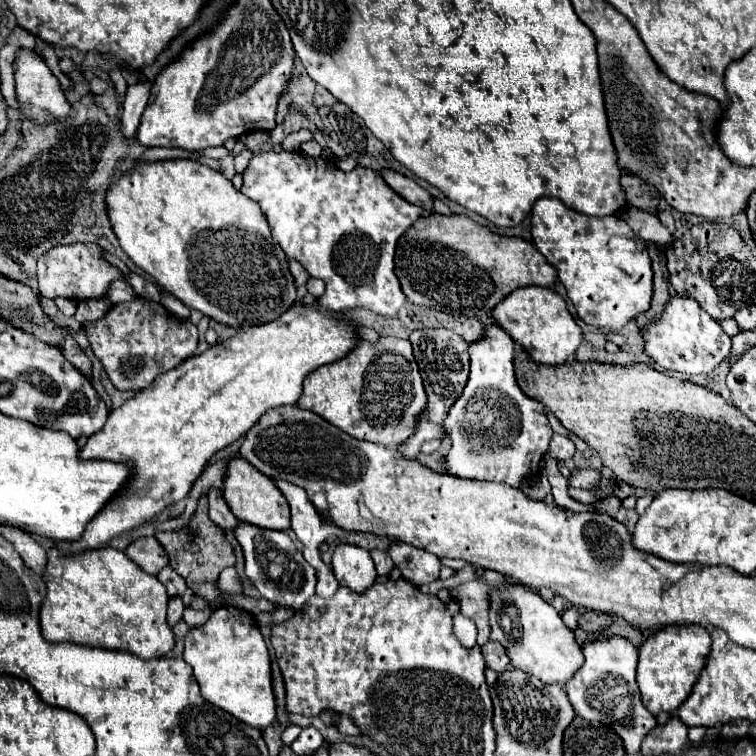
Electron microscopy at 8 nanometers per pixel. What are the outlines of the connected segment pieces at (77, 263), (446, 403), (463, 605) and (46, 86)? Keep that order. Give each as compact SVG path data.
M71 243L59 245L39 257L37 265L39 277L39 293L43 299L65 297L73 301L87 301L87 299L101 299L107 297L109 285L115 279L121 279L121 271L105 259L105 251L97 243Z
M417 329L409 335L409 341L413 345L413 355L417 359L425 393L427 393L427 411L431 411L427 417L435 421L437 425L443 425L447 419L447 413L451 405L459 399L463 393L463 387L467 383L469 375L469 357L467 357L467 341L461 339L455 331L449 329Z
M463 583L451 587L451 599L459 603L459 613L469 617L477 625L477 643L485 645L489 641L489 621L487 621L487 585L485 583Z
M19 49L17 57L13 61L15 71L15 93L19 109L25 117L29 117L35 123L51 123L61 121L69 113L69 103L61 91L61 85L57 77L51 73L51 69L45 65L45 61L31 49Z

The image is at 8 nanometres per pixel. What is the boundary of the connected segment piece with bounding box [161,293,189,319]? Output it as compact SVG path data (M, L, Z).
M161 295L161 305L163 307L167 307L175 317L179 317L179 319L189 319L189 307L185 307L179 299L175 299L175 297L171 297L171 295Z

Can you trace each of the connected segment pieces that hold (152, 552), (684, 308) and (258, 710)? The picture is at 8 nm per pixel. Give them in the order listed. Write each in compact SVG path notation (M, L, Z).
M139 537L139 539L135 539L125 549L125 555L149 575L157 575L159 569L163 569L169 563L165 549L161 547L161 543L155 537Z
M673 293L663 313L643 327L643 351L661 367L681 373L711 373L729 355L731 337L719 329L719 323L705 313L697 301Z
M235 605L215 609L205 625L187 633L183 659L193 667L201 695L211 705L231 713L239 721L259 731L267 729L275 721L277 701L273 693L271 659L251 613Z

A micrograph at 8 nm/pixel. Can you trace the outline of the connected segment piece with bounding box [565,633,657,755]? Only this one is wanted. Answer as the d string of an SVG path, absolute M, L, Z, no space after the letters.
M603 633L603 637L599 635L597 639L583 643L581 651L585 655L585 663L565 683L565 691L575 713L587 721L601 721L615 729L615 733L619 733L627 745L627 755L639 753L641 739L657 725L657 721L641 703L635 683L637 647L627 637Z

